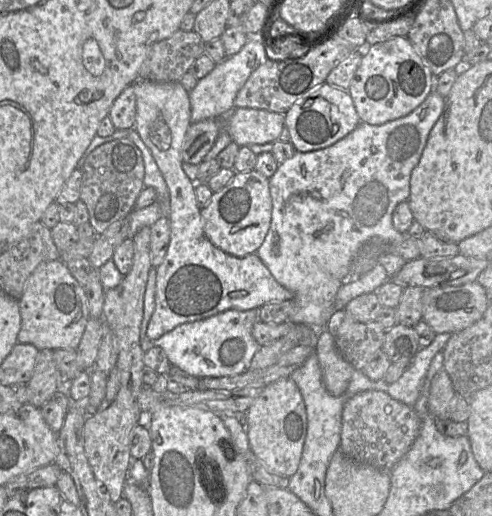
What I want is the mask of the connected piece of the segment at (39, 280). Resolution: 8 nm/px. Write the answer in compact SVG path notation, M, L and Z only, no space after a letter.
M61 259L40 263L28 277L18 300L21 328L18 343L44 349L77 349L90 319L84 287L72 276Z

